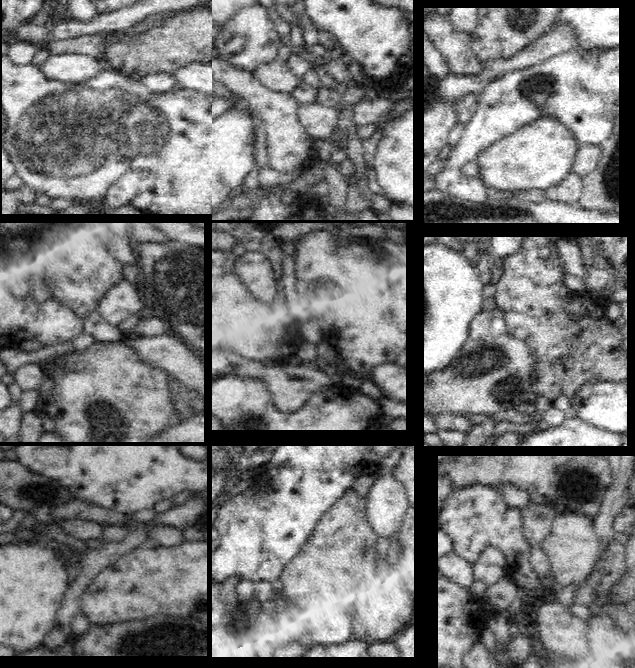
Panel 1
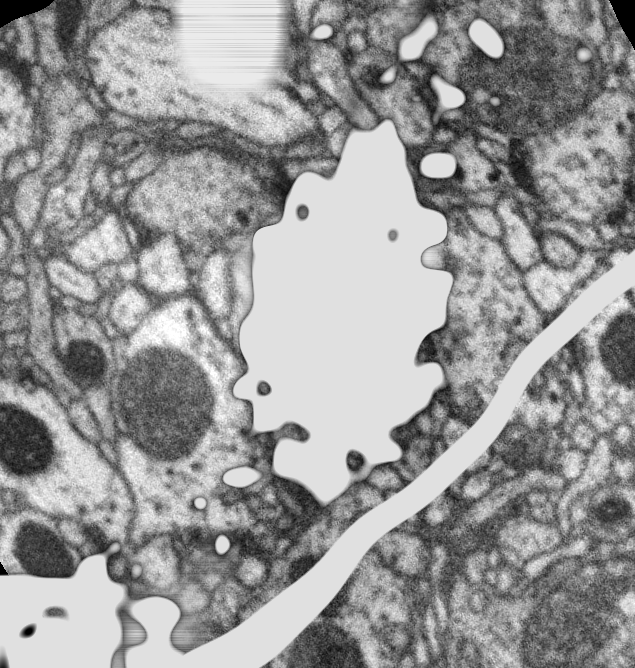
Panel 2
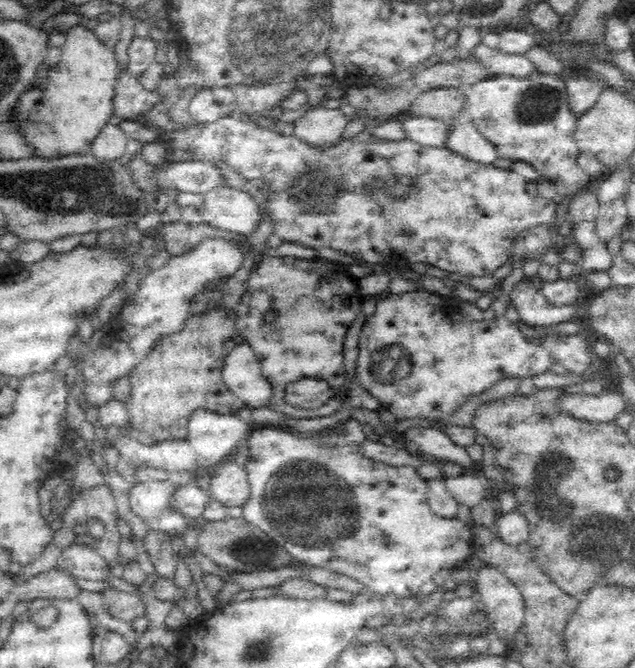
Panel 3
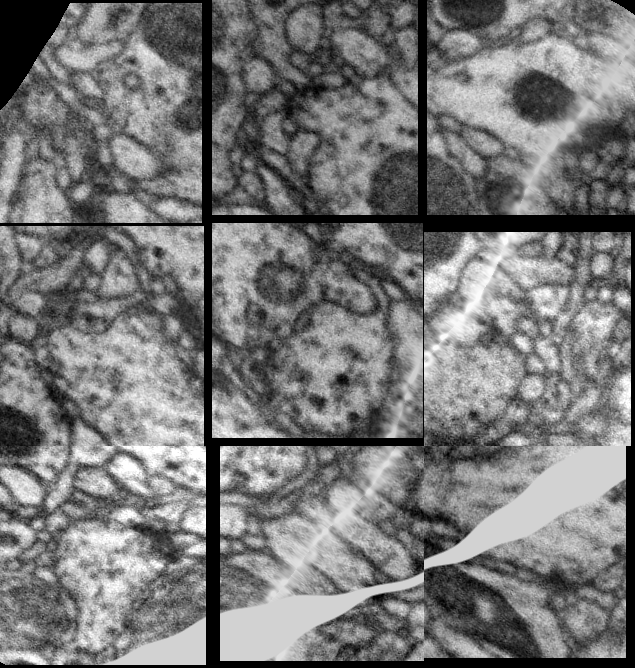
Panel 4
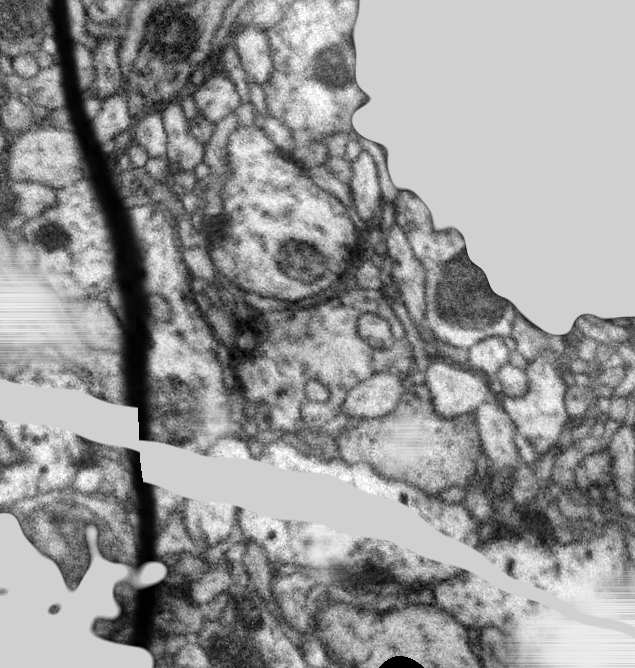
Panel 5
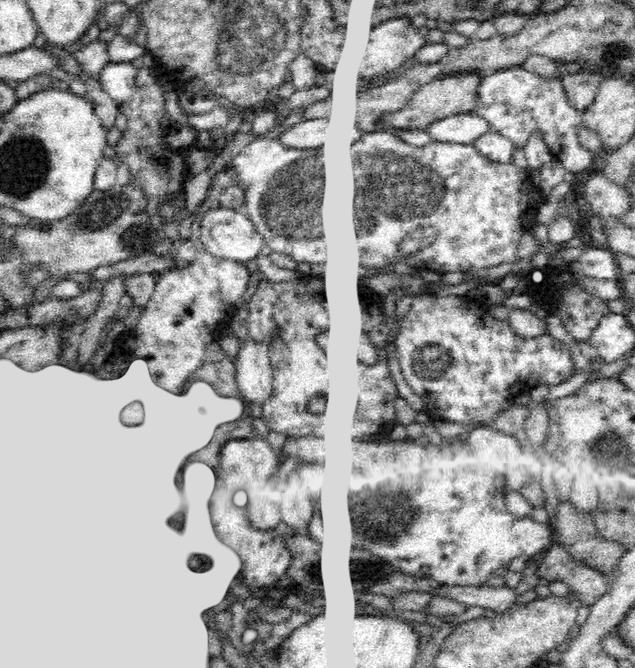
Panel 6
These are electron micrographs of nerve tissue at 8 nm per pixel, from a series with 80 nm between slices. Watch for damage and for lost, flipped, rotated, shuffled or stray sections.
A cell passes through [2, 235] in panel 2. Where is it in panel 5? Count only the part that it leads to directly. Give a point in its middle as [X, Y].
[624, 451]

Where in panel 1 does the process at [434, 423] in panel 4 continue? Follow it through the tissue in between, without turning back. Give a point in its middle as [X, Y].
[341, 550]

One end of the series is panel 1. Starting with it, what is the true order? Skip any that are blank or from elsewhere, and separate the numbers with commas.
1, 6, 5, 3, 4, 2

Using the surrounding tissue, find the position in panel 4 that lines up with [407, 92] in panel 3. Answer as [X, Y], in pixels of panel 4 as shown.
[114, 506]

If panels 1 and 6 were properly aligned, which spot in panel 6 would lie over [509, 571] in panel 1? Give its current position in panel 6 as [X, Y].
[554, 149]

